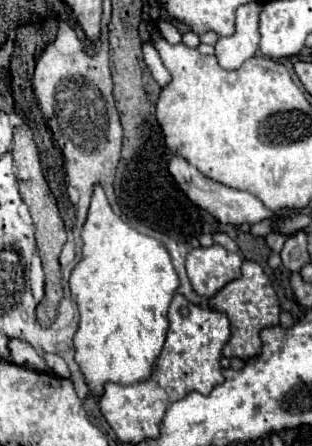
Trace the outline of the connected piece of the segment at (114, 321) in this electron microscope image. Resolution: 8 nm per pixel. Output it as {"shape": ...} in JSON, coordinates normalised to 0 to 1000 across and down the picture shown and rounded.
{"shape":[[[304,417],[279,498],[260,520],[260,538],[266,538],[266,578],[240,596],[221,628],[228,664],[247,677],[260,704],[253,735],[234,758],[240,807],[272,843],[272,857],[285,861],[285,888],[324,888],[343,857],[433,861],[478,852],[478,843],[490,839],[497,812],[529,767],[542,726],[535,695],[574,641],[574,623],[561,614],[561,601],[548,592],[529,552],[510,538],[426,516],[401,493],[362,480],[324,417]]]}

